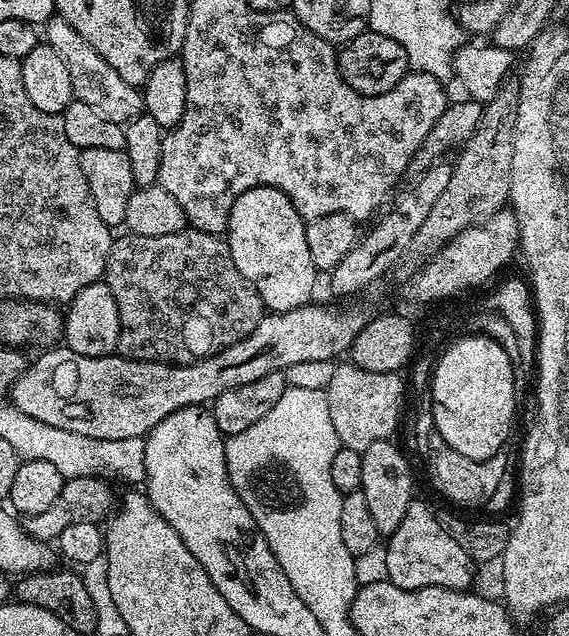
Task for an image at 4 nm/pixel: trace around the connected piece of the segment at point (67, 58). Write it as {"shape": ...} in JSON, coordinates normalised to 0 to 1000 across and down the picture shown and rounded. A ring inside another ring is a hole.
{"shape":[[[90,30],[79,39],[77,63],[91,79],[98,79],[98,85],[105,85],[105,91],[120,104],[130,156],[162,167],[162,173],[169,173],[176,186],[190,186],[190,192],[204,192],[216,198],[251,181],[248,143],[237,134],[218,129],[218,123],[211,123],[211,116],[204,116],[204,110],[197,110],[197,104],[183,97],[179,86],[158,68],[141,60],[137,49],[118,31]]]}

